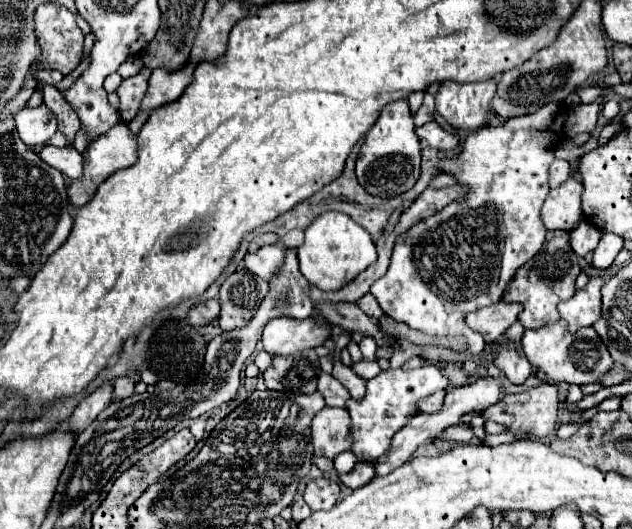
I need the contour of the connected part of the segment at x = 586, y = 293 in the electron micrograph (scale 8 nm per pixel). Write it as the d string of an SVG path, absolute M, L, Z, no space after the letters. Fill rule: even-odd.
M591 277L589 283L579 289L569 301L559 303L559 315L567 321L569 331L577 331L581 327L593 325L601 317L601 287L605 279Z

